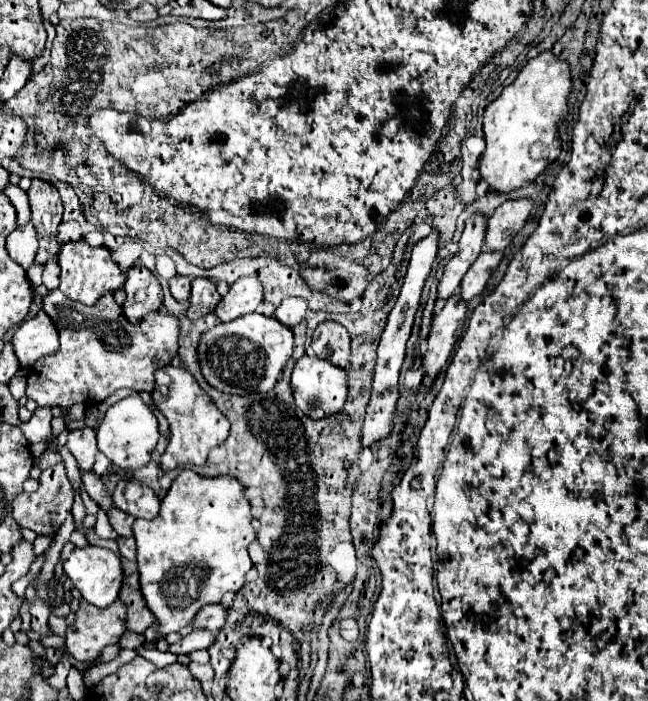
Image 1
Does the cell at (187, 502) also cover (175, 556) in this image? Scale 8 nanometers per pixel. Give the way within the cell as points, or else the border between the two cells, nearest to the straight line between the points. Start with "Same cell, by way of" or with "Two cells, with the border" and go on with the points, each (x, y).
Same cell, by way of (183, 529)

